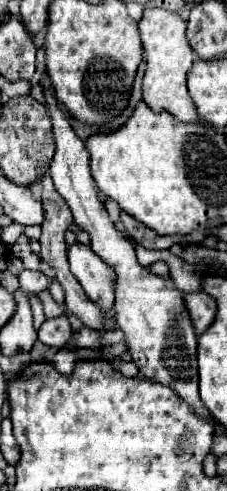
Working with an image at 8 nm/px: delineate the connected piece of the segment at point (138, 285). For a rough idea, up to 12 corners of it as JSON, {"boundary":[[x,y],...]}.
{"boundary":[[42,83],[48,171],[114,269],[114,317],[142,377],[200,417],[198,335],[172,277],[148,273],[98,197],[84,141]]}

